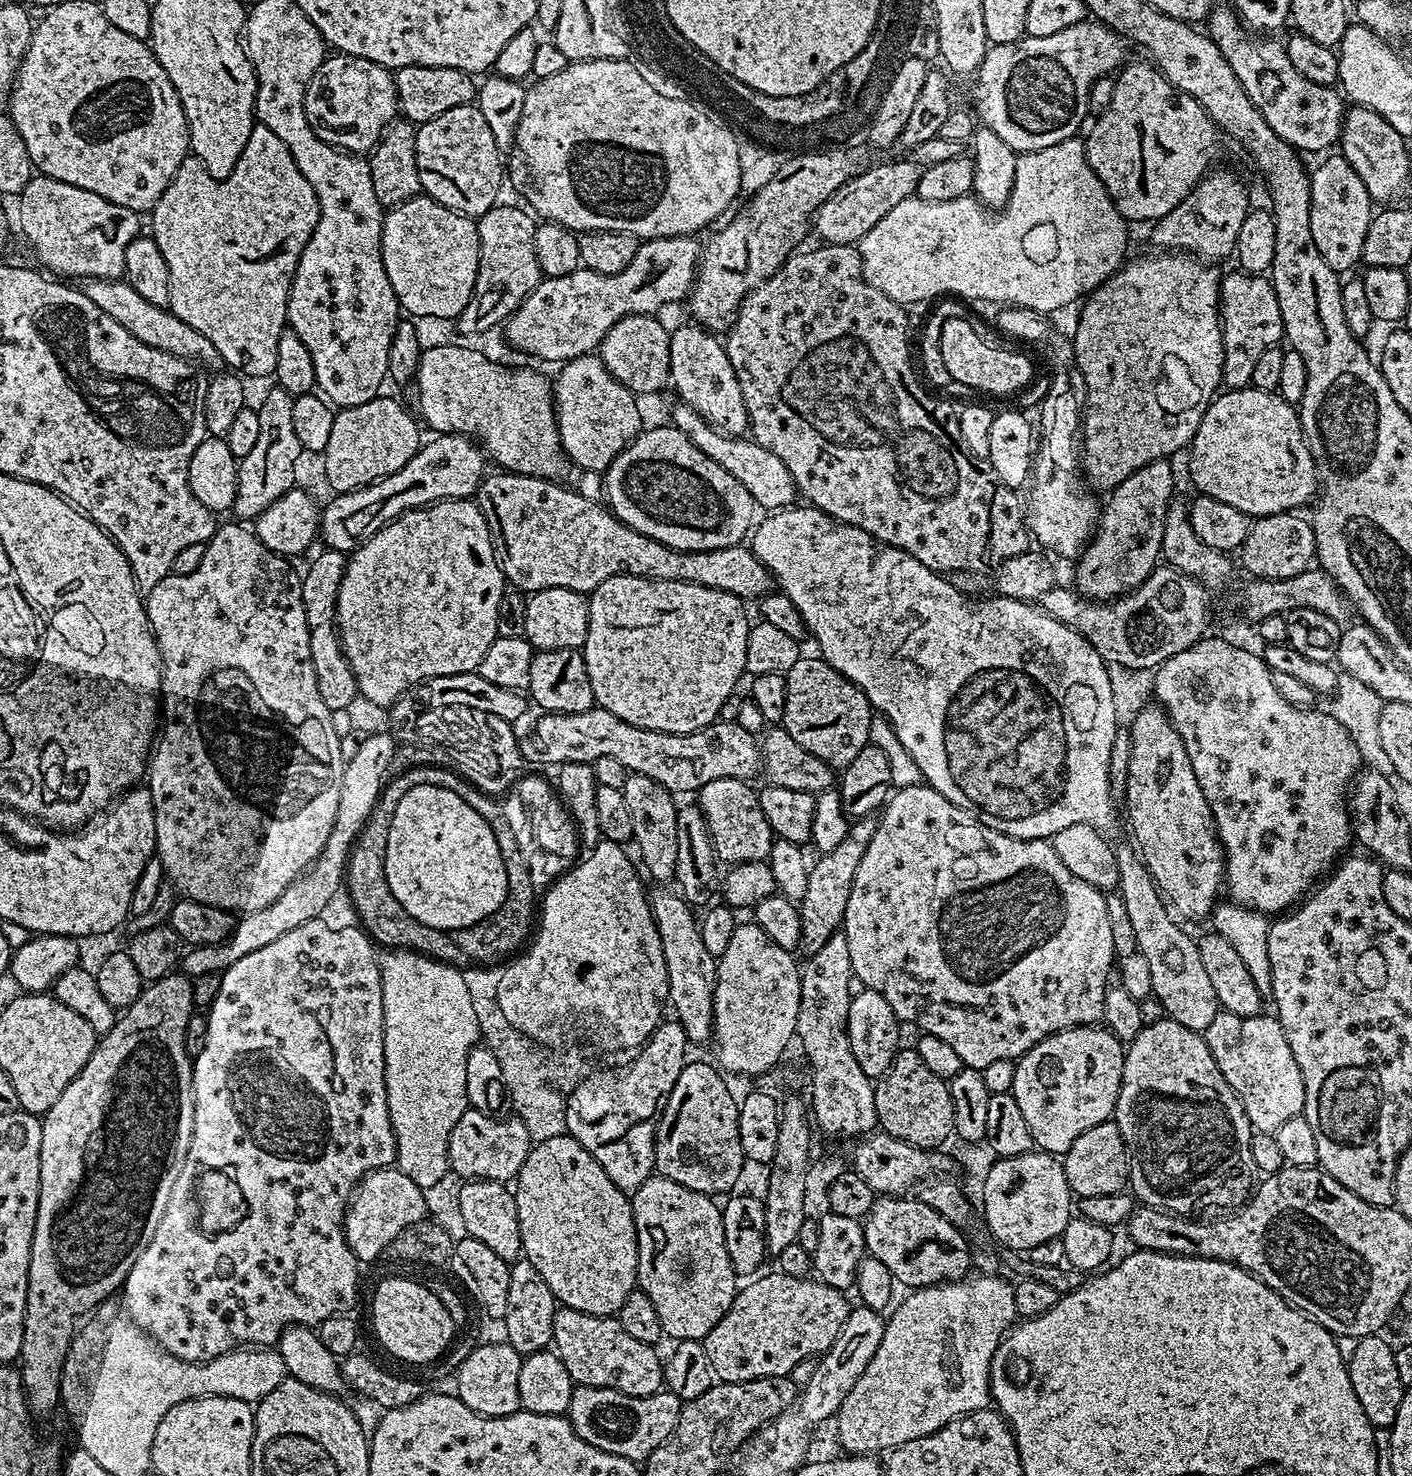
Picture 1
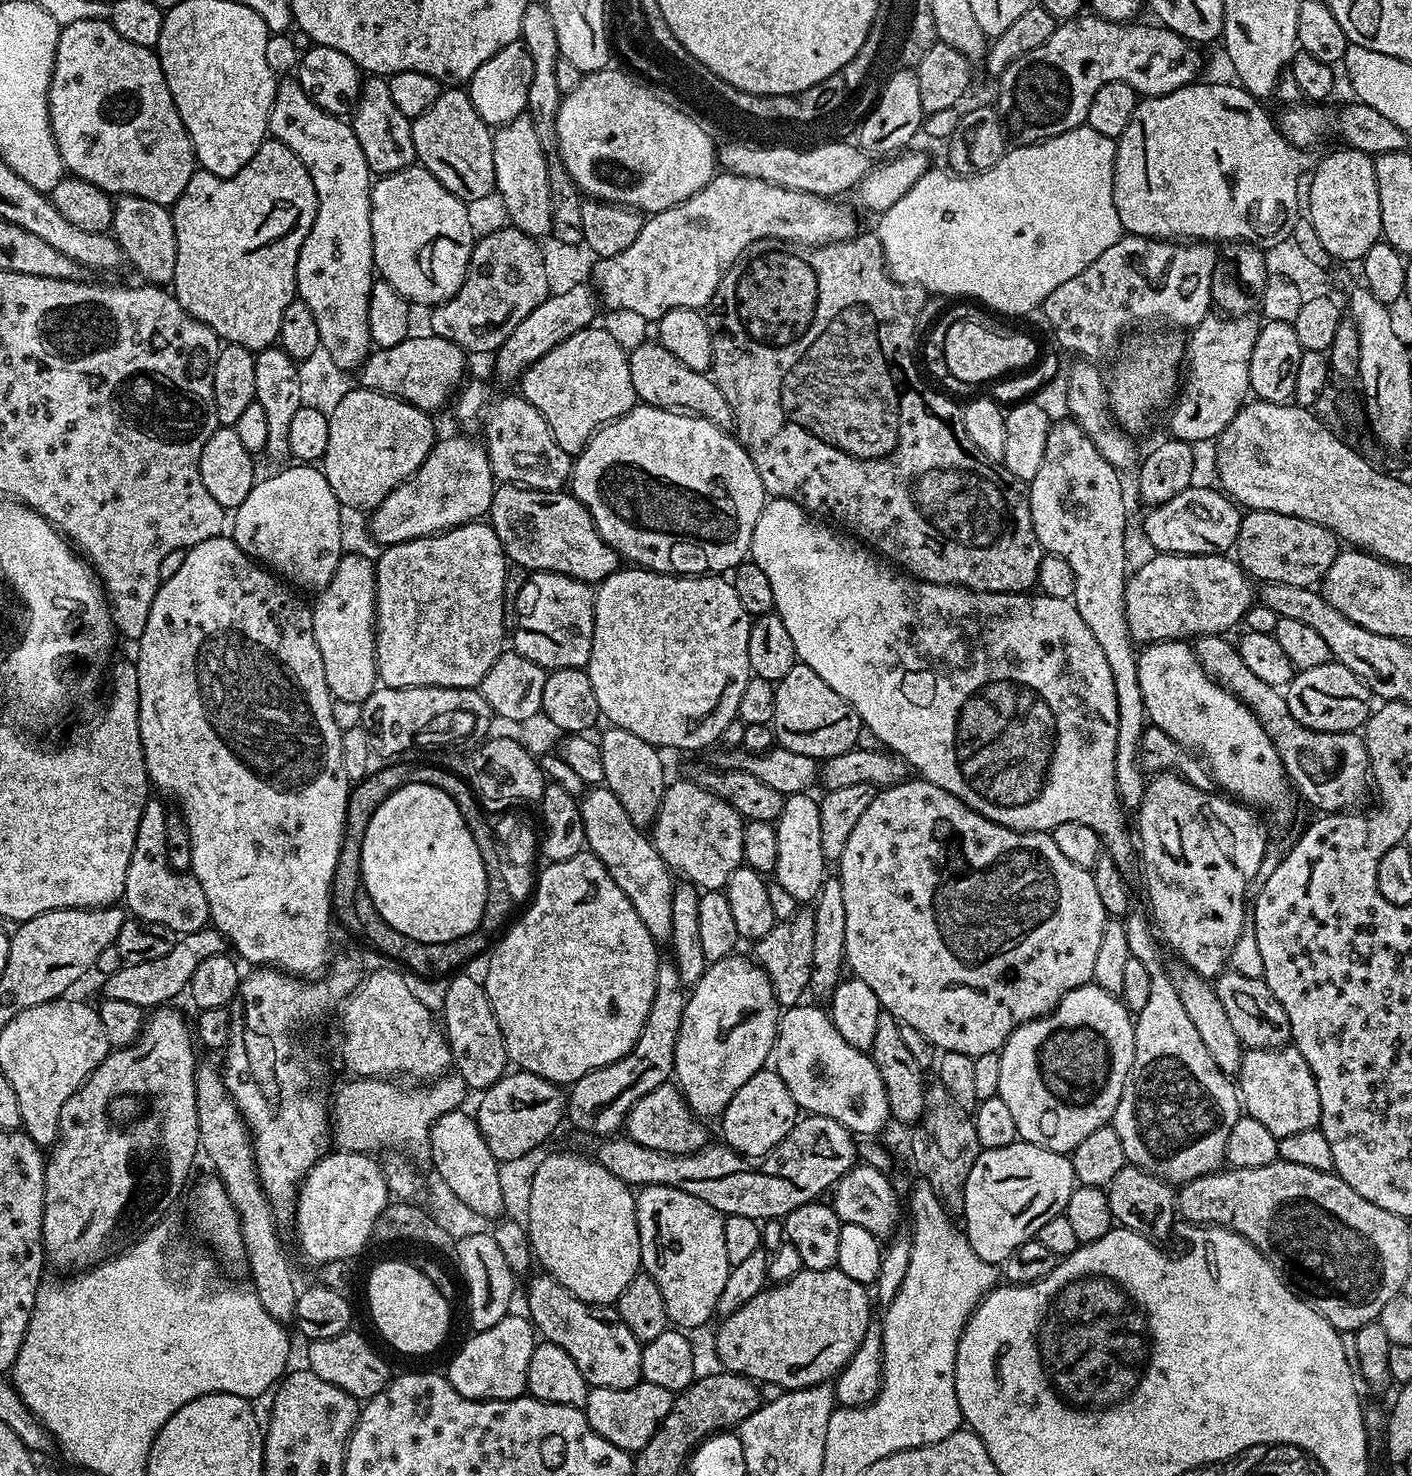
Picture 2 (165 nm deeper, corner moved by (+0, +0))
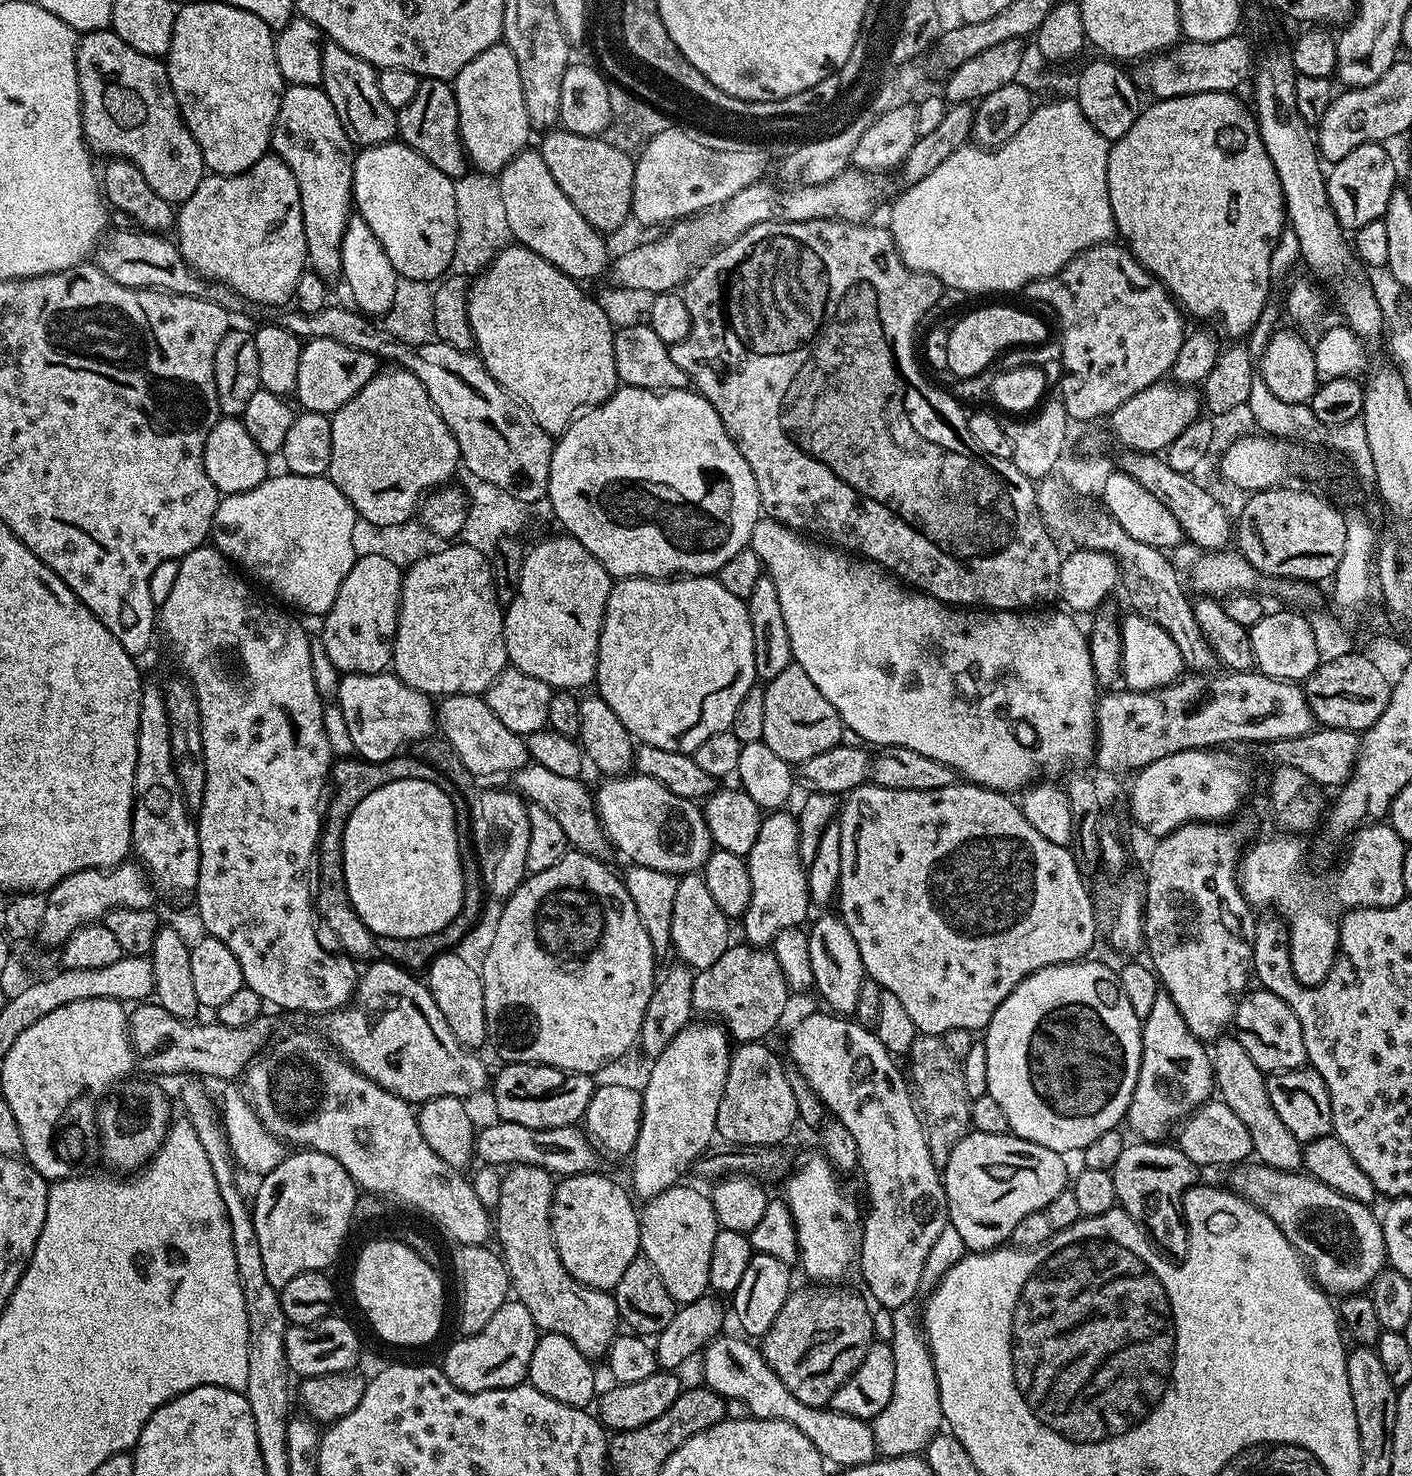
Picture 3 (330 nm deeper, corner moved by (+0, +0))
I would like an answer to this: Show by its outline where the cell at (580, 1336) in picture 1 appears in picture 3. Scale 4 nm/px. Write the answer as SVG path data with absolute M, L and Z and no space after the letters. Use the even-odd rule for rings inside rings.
M517 1164L509 1167L502 1176L502 1198L498 1198L498 1206L494 1209L494 1236L500 1239L498 1251L504 1257L508 1268L508 1279L515 1299L530 1310L530 1318L534 1318L537 1329L541 1333L553 1332L562 1334L582 1350L589 1360L599 1361L608 1351L612 1339L618 1334L616 1327L621 1327L622 1321L618 1314L616 1297L611 1291L603 1288L591 1288L578 1282L562 1266L562 1258L558 1258L558 1250L554 1246L552 1233L552 1195L556 1192L556 1184L551 1172L545 1168L530 1164Z

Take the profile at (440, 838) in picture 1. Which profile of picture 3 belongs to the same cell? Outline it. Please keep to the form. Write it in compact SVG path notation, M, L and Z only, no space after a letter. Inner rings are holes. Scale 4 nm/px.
M417 780L390 782L386 786L378 786L374 794L366 794L366 798L362 798L358 806L354 806L354 814L350 814L346 822L340 851L344 855L344 885L348 891L348 901L354 906L358 918L362 918L364 925L377 938L412 939L422 938L423 935L428 934L438 934L444 927L450 926L450 922L453 922L458 916L463 906L464 882L462 862L459 861L462 843L460 843L460 832L456 827L458 827L458 821L448 793L434 786L434 782L418 782Z

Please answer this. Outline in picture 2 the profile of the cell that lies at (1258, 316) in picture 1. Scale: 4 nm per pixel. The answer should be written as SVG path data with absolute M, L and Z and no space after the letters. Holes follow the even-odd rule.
M1209 314L1186 340L1186 371L1171 405L1168 428L1178 440L1195 442L1221 436L1250 396L1250 353L1258 342L1261 321L1255 315Z

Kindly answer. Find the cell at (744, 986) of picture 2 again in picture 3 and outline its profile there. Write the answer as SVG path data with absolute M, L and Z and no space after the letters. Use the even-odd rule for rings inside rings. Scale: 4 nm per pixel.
M689 1022L689 1024L681 1030L674 1038L674 1042L670 1042L670 1046L666 1046L666 1050L662 1050L662 1054L658 1054L652 1061L652 1069L648 1072L648 1081L642 1084L642 1103L640 1105L640 1129L638 1130L638 1138L634 1150L630 1153L630 1161L632 1160L632 1184L630 1188L637 1197L641 1196L641 1201L647 1202L654 1199L658 1194L662 1194L662 1190L672 1188L675 1184L681 1183L685 1179L684 1171L688 1167L695 1165L700 1157L709 1151L708 1143L713 1139L717 1139L716 1119L718 1118L718 1102L722 1102L722 1090L726 1086L726 1078L730 1070L730 1062L732 1061L733 1045L730 1043L730 1037L723 1027L716 1022L700 1022L704 1024L696 1024L697 1022Z

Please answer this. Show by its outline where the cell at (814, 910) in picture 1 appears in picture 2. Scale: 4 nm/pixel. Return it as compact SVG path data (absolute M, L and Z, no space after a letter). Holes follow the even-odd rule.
M801 907L789 920L781 920L761 940L755 941L754 959L758 967L770 978L781 1009L793 1008L801 1003L809 991L808 983L814 966L814 914L812 908Z

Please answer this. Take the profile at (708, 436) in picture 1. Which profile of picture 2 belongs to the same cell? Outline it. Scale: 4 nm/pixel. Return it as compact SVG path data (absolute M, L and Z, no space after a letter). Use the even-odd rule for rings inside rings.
M645 342L629 351L628 365L630 382L634 382L639 403L655 408L683 410L691 415L706 418L725 430L733 427L730 402L726 402L726 394L718 390L711 375L708 372L690 370L686 362L678 362L678 358L674 358L674 354L670 354L670 350L663 348L659 342Z

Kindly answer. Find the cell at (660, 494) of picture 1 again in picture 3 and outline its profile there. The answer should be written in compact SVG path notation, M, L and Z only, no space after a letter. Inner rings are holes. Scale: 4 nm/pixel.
M617 387L616 393L597 408L589 408L580 413L572 425L555 441L553 456L550 458L549 486L547 502L552 503L552 512L567 535L573 536L613 578L630 576L646 576L649 578L676 578L681 574L688 576L707 576L719 573L720 567L738 550L749 547L754 526L762 518L758 482L754 482L754 474L750 474L750 466L746 466L746 458L738 450L738 446L730 438L728 431L722 426L722 418L718 418L718 410L710 406L710 402L695 390L688 388L669 388L663 392L651 392L645 388Z

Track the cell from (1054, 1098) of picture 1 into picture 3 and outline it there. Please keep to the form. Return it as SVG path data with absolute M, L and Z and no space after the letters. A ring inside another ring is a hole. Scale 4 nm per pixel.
M1085 958L1069 964L1046 966L1030 974L1005 998L1002 1006L994 1010L994 1018L990 1018L987 1028L982 1032L982 1043L986 1050L987 1095L992 1096L994 1102L998 1102L998 1106L1002 1106L1011 1135L1021 1136L1023 1140L1030 1142L1038 1142L1038 1146L1046 1146L1046 1150L1054 1150L1061 1154L1079 1153L1086 1146L1090 1146L1094 1138L1113 1131L1119 1125L1116 1123L1119 1120L1121 1123L1127 1117L1134 1086L1138 1082L1138 1070L1142 1058L1142 1038L1140 1037L1142 1022L1138 1014L1134 1014L1129 1000L1126 999L1117 969L1115 967L1112 969L1108 964L1099 964L1098 961L1092 959Z

